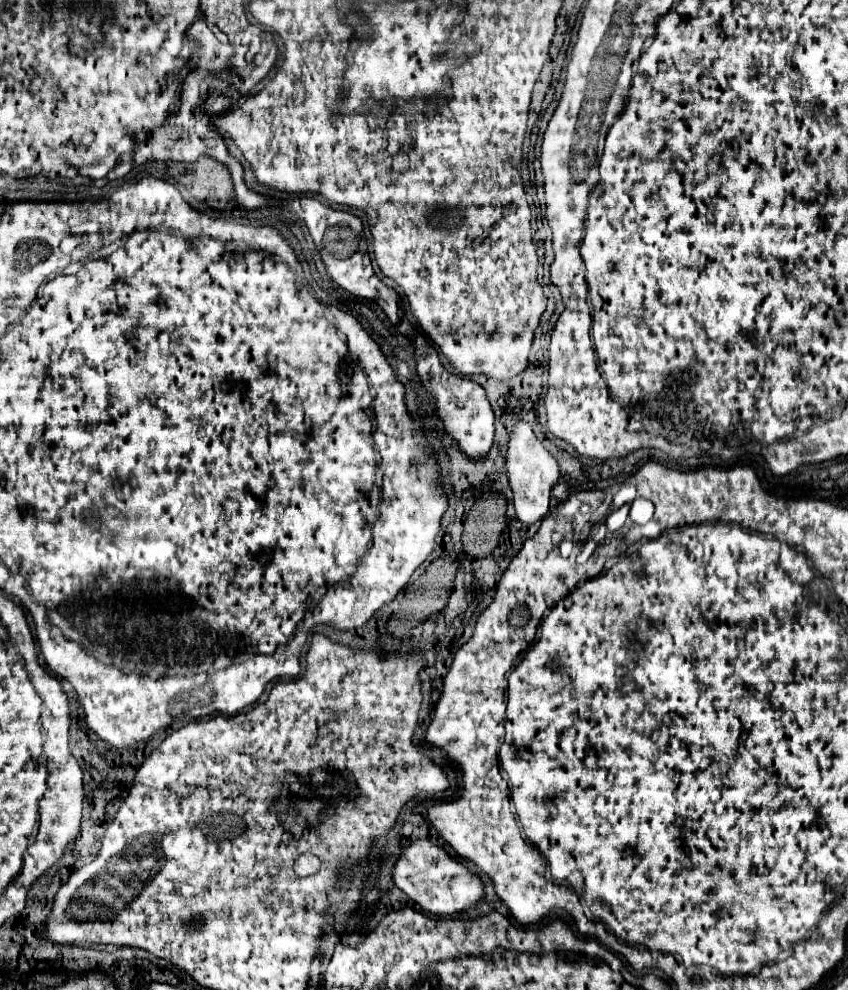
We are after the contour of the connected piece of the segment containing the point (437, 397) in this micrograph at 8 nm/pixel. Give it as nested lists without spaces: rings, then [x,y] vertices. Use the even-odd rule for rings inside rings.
[[[429,356],[417,358],[417,374],[423,387],[433,394],[439,416],[445,420],[445,430],[457,442],[457,446],[471,458],[479,460],[485,456],[493,444],[493,410],[485,396],[485,390],[475,380],[462,375],[454,375],[443,368],[441,360],[429,360]]]

